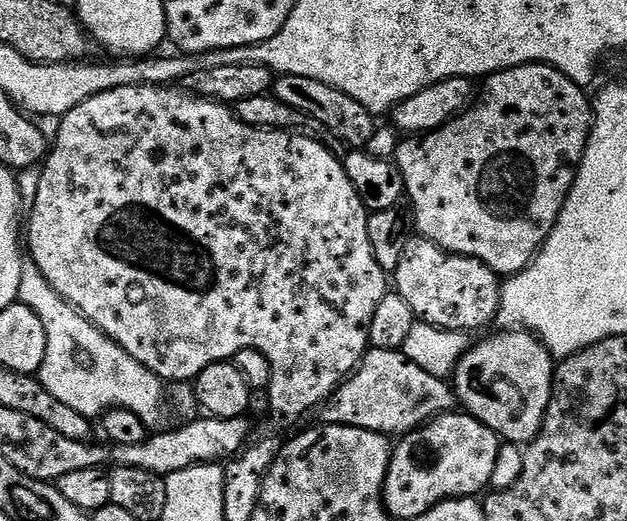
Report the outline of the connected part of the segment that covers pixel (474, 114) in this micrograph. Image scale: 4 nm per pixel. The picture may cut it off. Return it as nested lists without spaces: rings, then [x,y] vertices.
[[[528,63],[522,67],[497,71],[488,76],[480,84],[479,98],[476,102],[438,131],[431,131],[420,137],[402,138],[402,143],[397,147],[395,162],[405,182],[405,193],[411,204],[411,223],[416,234],[420,238],[431,241],[436,247],[448,251],[450,255],[465,255],[468,259],[477,259],[480,263],[485,263],[501,277],[518,275],[522,269],[530,266],[557,223],[559,213],[571,193],[571,185],[577,176],[577,167],[581,164],[581,158],[589,140],[589,131],[593,128],[591,99],[585,94],[582,88],[576,87],[566,75],[559,73],[554,67],[548,67],[546,63]]]

